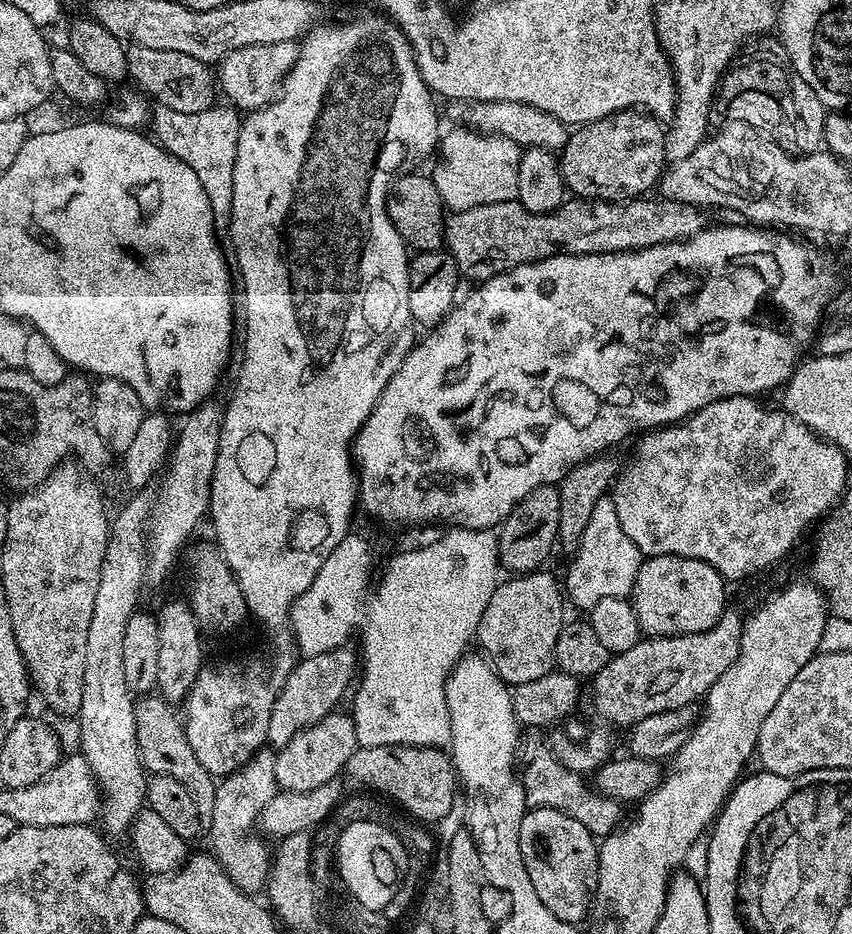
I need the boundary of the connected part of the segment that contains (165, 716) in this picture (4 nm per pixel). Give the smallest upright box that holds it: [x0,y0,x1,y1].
[135,695,218,824]

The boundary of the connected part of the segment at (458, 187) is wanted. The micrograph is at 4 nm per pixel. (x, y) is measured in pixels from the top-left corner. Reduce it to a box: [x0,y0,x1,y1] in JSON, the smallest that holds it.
[434,128,521,212]

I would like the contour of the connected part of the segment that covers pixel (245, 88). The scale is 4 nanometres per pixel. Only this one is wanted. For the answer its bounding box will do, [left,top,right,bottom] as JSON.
[218,41,300,110]

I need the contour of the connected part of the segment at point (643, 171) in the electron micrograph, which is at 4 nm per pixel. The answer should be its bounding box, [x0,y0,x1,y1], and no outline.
[559,110,666,202]

